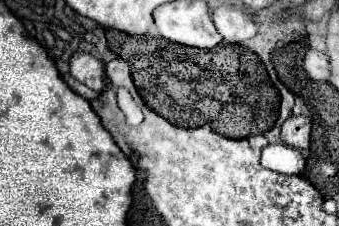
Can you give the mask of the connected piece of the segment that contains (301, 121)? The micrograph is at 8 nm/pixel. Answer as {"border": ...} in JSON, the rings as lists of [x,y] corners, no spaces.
{"border":[[[291,115],[281,127],[281,139],[295,149],[309,149],[311,147],[309,135],[311,135],[311,117]]]}

